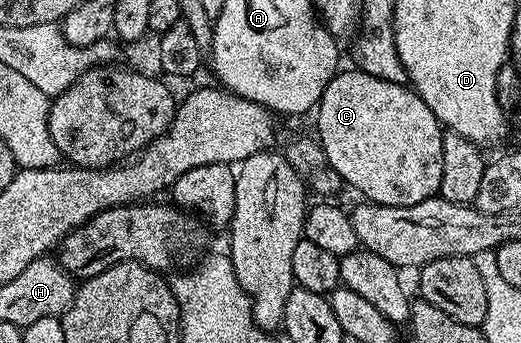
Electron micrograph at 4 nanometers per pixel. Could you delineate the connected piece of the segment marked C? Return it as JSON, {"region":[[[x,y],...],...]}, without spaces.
{"region":[[[359,71],[344,72],[337,72],[332,78],[314,113],[320,146],[324,148],[330,167],[338,171],[341,182],[345,186],[353,185],[364,196],[361,198],[377,205],[406,207],[437,196],[442,183],[445,130],[434,111],[430,111],[416,90],[408,85],[386,83],[386,79],[374,79],[374,75]]]}

